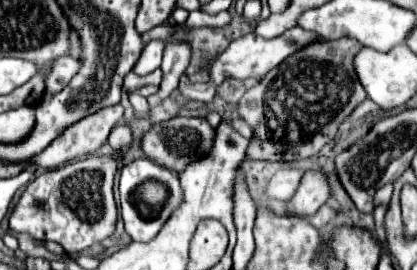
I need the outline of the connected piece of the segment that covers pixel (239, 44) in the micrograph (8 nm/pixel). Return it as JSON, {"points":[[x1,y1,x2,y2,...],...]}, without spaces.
{"points":[[300,26,276,36,276,38,262,38,262,36,256,36,256,34,246,34,246,36,240,36,236,40,230,42,230,46,220,52,214,60,212,60,212,68,210,68,210,78,212,78,212,84,214,86,220,86,226,78,262,78,266,72,270,72,272,68,276,68,284,58,288,58,288,54,294,54,296,50,300,50,302,46,308,46,310,42,318,40,318,36,314,32,308,32]]}

